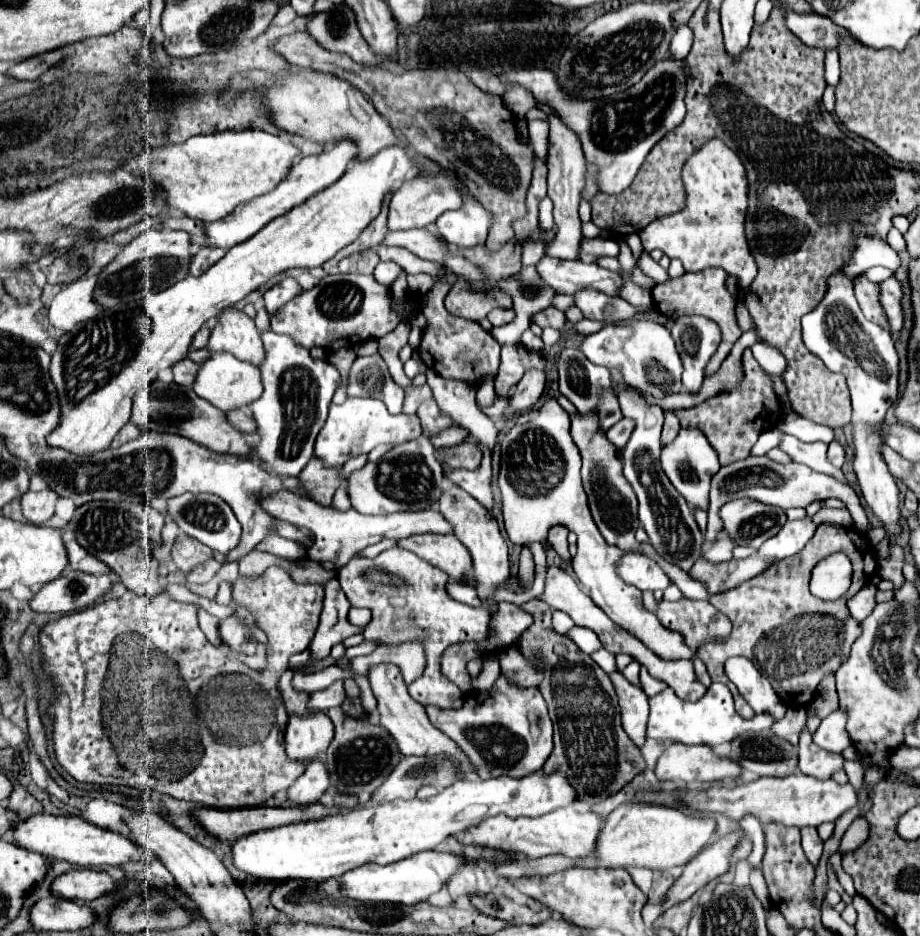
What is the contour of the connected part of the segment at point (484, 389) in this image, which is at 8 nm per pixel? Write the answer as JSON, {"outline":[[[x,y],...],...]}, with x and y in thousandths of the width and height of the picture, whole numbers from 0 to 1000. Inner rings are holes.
{"outline":[[[537,403],[524,407],[524,411],[520,411],[520,422],[517,422],[524,431],[533,431],[537,426]]]}

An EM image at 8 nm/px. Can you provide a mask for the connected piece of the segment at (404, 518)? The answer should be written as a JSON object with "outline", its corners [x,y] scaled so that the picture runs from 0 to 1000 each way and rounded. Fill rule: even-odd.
{"outline":[[[304,522],[296,529],[285,531],[283,542],[300,554],[307,554],[307,557],[313,557],[326,565],[339,567],[341,582],[339,582],[339,587],[335,587],[335,595],[337,597],[357,597],[357,599],[365,601],[365,608],[376,604],[387,593],[387,589],[396,587],[400,582],[407,582],[417,574],[439,576],[439,574],[457,572],[457,569],[491,572],[491,561],[487,561],[487,557],[483,557],[483,550],[478,546],[472,546],[472,544],[452,546],[452,548],[426,548],[426,550],[413,550],[413,552],[391,550],[385,544],[372,548],[372,546],[365,546],[361,542],[350,542],[350,540],[337,535],[335,531],[322,529],[313,522]]]}

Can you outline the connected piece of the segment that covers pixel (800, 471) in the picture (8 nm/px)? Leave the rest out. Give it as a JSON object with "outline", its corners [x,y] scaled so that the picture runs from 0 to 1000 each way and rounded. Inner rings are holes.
{"outline":[[[811,488],[807,493],[798,493],[793,497],[787,497],[776,510],[774,510],[774,518],[772,518],[772,540],[770,540],[770,548],[774,552],[780,550],[780,544],[796,535],[796,533],[820,533],[820,535],[830,535],[830,540],[843,540],[848,544],[859,544],[859,542],[878,542],[885,535],[893,535],[893,533],[902,533],[909,531],[913,533],[920,544],[924,546],[928,561],[933,565],[941,565],[943,552],[935,540],[933,529],[928,527],[926,520],[915,518],[913,514],[909,514],[907,510],[900,510],[896,505],[887,505],[876,497],[870,495],[859,495],[859,497],[848,497],[837,493],[835,488]]]}

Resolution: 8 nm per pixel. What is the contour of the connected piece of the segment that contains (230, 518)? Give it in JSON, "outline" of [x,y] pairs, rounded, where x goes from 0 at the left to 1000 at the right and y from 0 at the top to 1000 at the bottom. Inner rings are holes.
{"outline":[[[200,527],[200,529],[187,531],[187,533],[183,533],[180,546],[187,552],[187,557],[196,563],[198,569],[215,576],[217,580],[226,582],[228,587],[235,587],[239,591],[248,591],[250,587],[254,587],[259,582],[259,576],[261,576],[261,569],[263,569],[261,559],[254,552],[250,540],[243,537],[239,531],[235,531],[230,527],[217,527],[217,529]]]}

